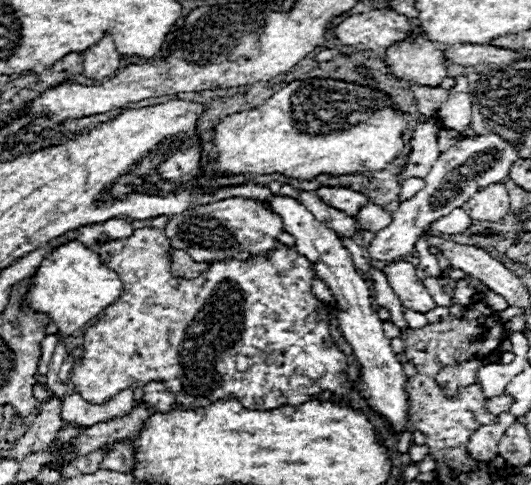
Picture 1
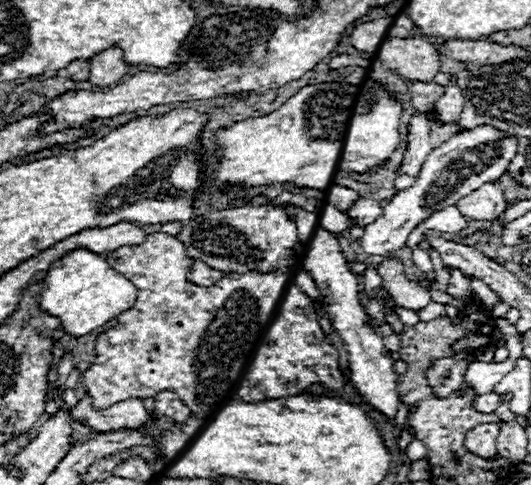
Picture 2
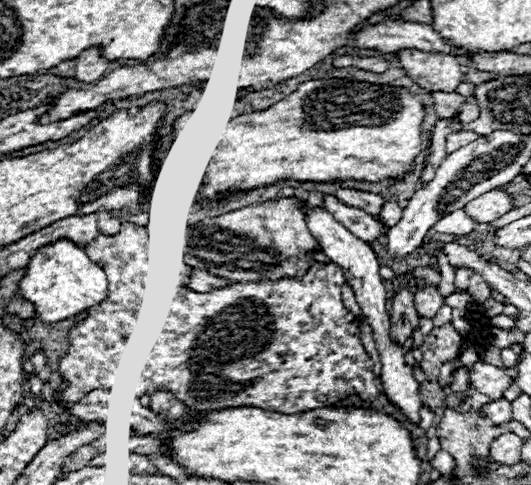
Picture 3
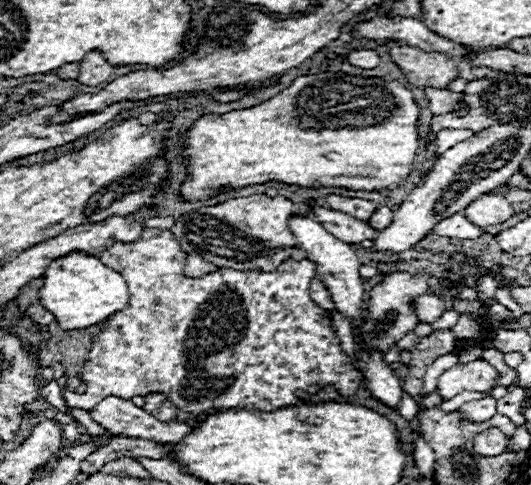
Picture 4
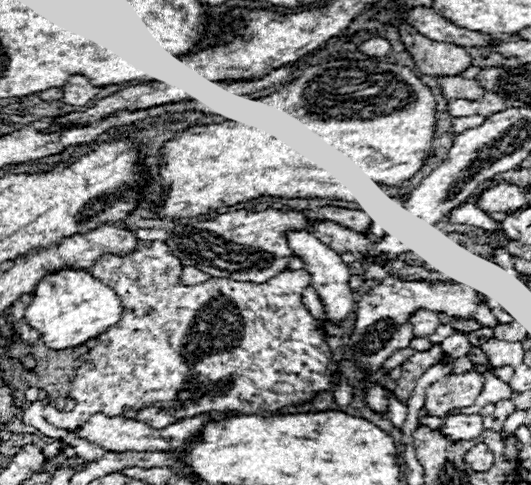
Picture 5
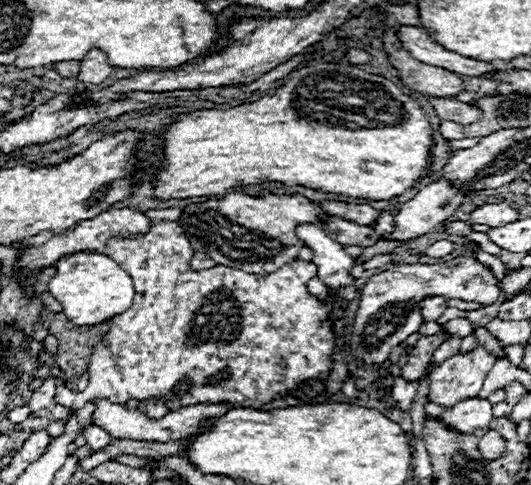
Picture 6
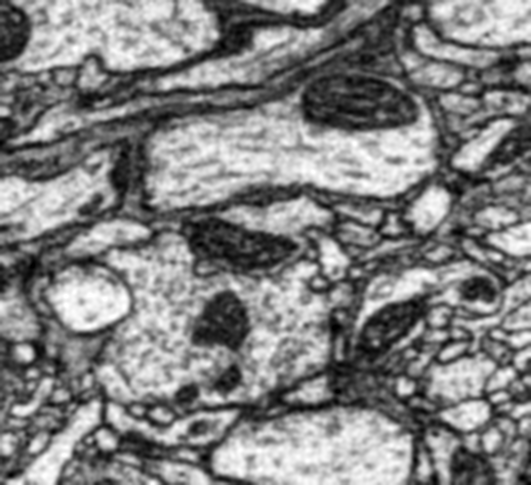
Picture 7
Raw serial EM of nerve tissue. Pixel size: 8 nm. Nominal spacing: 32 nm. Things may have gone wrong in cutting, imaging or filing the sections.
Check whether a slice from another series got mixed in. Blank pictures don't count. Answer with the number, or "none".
none

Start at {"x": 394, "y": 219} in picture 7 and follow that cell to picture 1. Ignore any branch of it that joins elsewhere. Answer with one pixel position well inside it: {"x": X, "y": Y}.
{"x": 373, "y": 218}

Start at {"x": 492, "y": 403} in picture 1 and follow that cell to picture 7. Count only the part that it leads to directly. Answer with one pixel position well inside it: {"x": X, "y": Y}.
{"x": 470, "y": 416}

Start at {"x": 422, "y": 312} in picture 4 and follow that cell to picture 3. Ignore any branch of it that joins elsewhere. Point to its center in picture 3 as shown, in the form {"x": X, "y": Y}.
{"x": 429, "y": 303}

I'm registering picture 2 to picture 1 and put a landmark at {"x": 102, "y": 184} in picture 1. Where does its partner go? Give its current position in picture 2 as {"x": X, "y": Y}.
{"x": 109, "y": 188}

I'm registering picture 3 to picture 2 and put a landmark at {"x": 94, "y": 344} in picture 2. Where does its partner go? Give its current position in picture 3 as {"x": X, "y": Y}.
{"x": 66, "y": 332}

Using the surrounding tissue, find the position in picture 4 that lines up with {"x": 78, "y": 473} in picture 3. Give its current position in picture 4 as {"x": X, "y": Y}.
{"x": 91, "y": 477}

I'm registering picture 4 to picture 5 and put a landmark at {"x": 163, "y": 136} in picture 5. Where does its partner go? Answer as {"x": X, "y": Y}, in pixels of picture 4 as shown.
{"x": 173, "y": 123}

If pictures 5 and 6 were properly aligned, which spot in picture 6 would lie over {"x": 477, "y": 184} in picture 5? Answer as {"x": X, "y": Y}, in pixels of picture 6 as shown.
{"x": 467, "y": 201}

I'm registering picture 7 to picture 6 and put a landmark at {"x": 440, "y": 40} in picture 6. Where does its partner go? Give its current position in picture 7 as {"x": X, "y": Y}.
{"x": 442, "y": 31}

